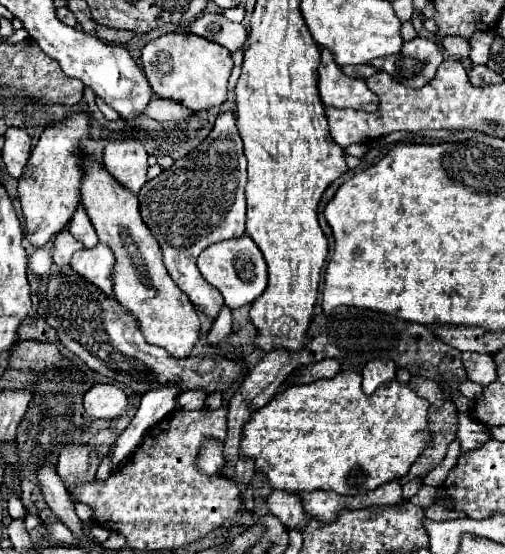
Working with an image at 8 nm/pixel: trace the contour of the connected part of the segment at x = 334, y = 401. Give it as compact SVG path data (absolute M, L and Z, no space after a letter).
M338 372L334 378L322 378L322 380L316 380L312 384L292 384L286 390L274 394L274 398L266 406L252 410L248 422L244 424L244 434L240 440L240 458L246 458L246 460L252 458L254 470L258 474L266 476L272 490L286 490L286 492L326 490L326 492L336 492L342 496L358 496L358 494L372 492L374 488L378 488L384 482L390 482L390 480L396 480L396 478L402 478L408 474L410 466L422 454L422 450L426 448L426 442L430 438L430 432L426 428L426 414L428 414L428 402L424 398L420 398L408 384L400 384L398 380L388 382L386 386L380 386L380 390L376 390L376 394L366 396L360 390L360 374L358 372Z

